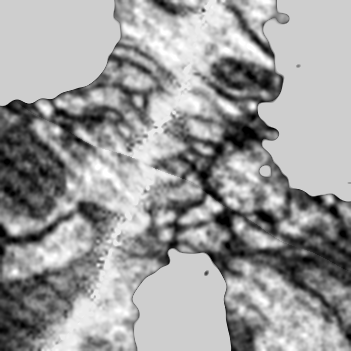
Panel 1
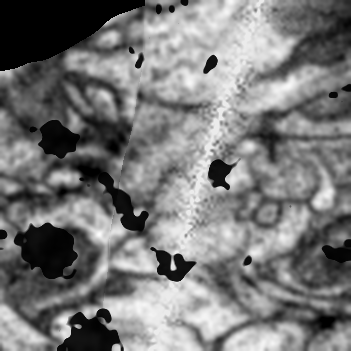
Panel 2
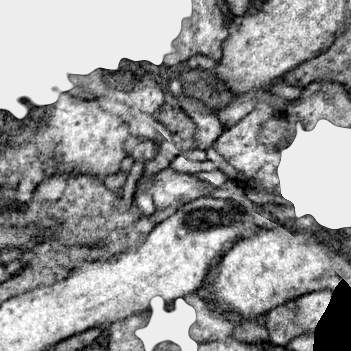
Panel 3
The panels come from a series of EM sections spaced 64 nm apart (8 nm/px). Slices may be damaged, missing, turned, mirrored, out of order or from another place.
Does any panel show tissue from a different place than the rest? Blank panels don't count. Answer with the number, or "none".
none

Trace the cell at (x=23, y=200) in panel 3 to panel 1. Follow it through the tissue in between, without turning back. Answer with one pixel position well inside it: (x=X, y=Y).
(x=43, y=104)

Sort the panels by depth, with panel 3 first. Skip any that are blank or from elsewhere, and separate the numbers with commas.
3, 1, 2

